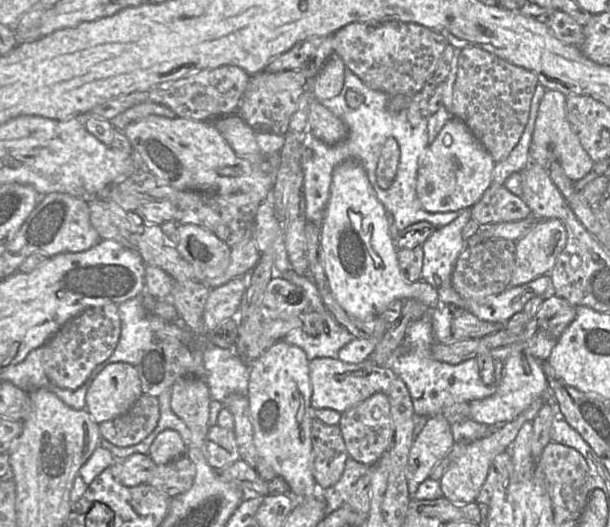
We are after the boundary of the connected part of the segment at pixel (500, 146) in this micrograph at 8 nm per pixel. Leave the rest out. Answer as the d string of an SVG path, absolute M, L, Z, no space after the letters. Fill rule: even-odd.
M479 47L463 48L458 55L451 114L468 126L495 162L503 161L523 135L538 83L536 74L525 68Z

